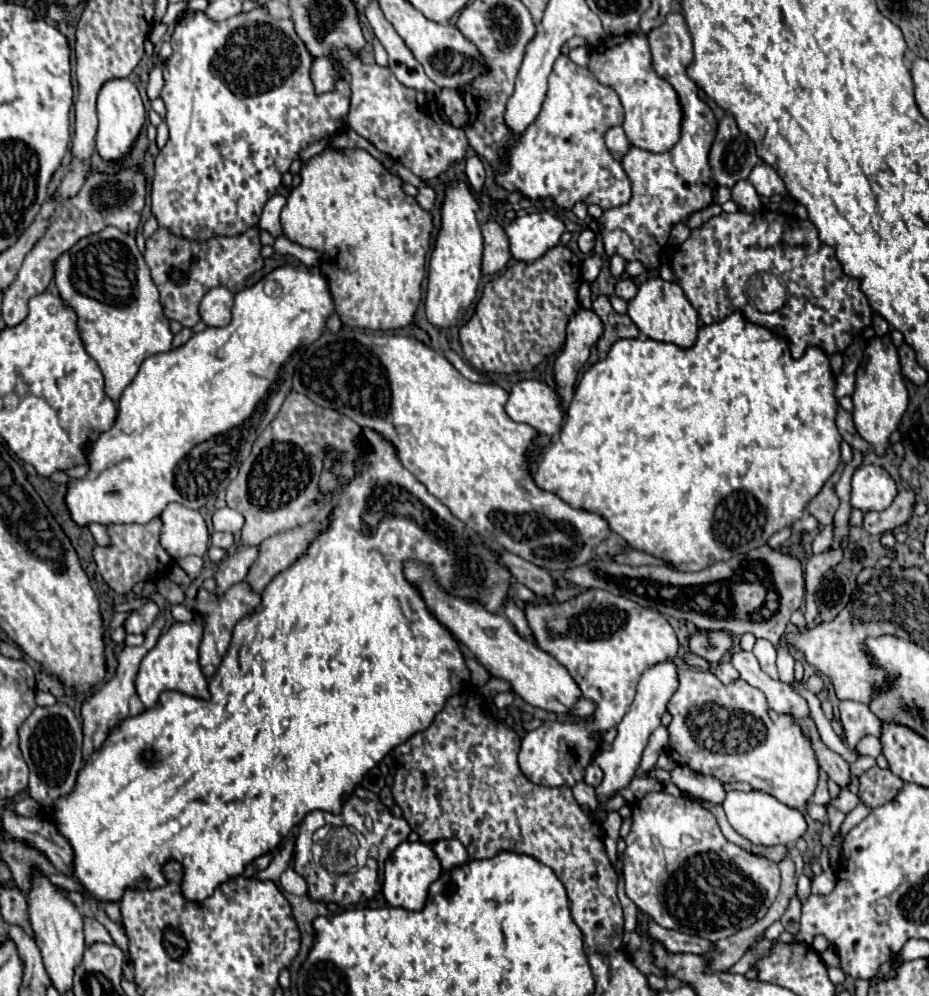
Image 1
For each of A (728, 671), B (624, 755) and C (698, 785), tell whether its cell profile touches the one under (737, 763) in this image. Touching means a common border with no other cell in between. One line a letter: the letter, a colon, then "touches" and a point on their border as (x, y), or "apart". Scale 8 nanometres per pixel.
A: touches (721, 681)
B: touches (675, 689)
C: touches (701, 773)

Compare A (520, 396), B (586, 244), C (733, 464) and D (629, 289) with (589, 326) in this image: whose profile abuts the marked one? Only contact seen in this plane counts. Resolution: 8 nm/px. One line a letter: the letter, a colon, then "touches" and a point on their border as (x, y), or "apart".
A: touches (559, 399)
B: apart
C: touches (571, 399)
D: apart

